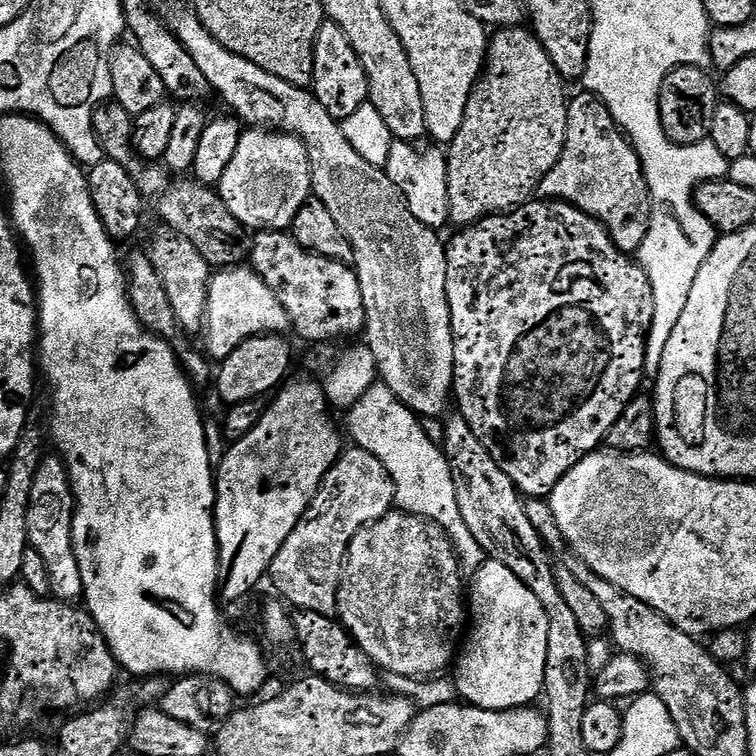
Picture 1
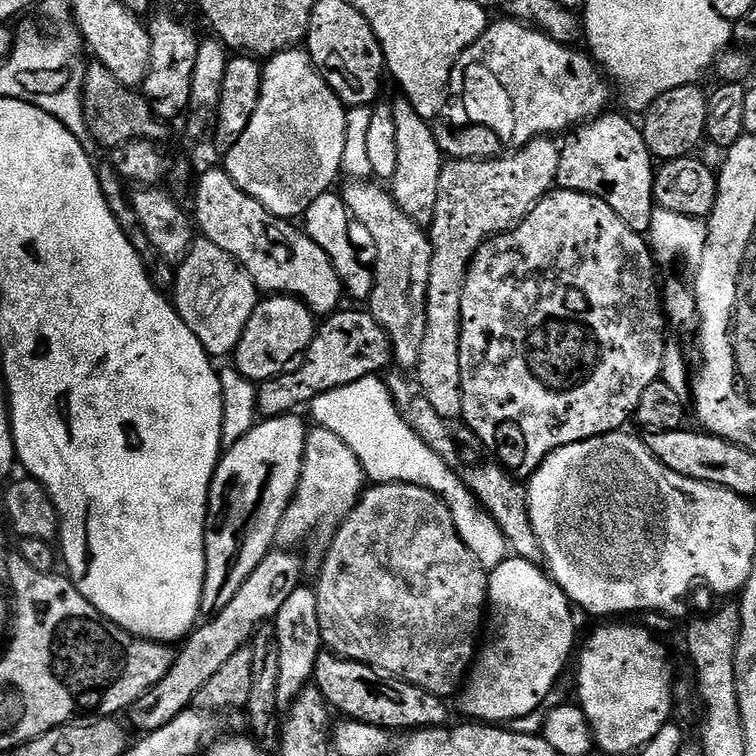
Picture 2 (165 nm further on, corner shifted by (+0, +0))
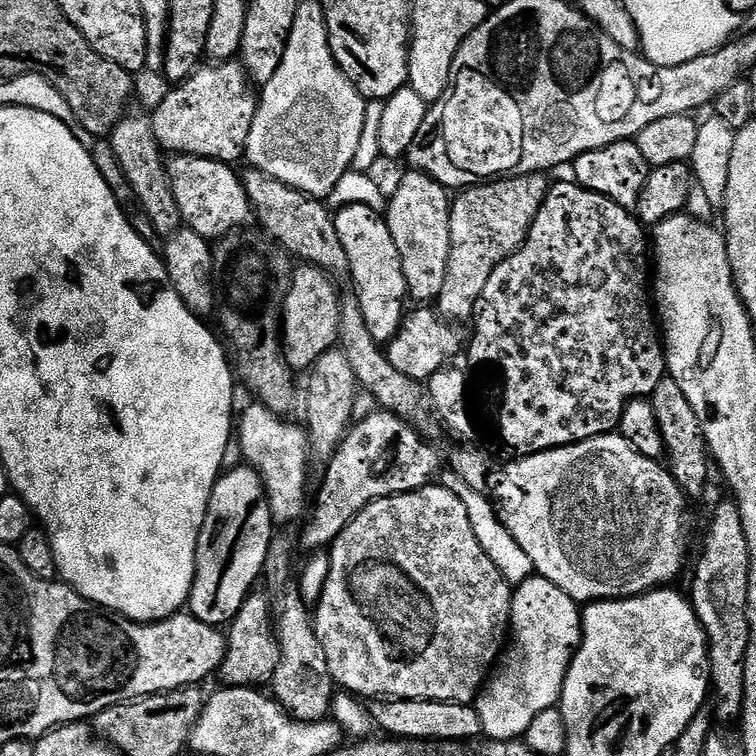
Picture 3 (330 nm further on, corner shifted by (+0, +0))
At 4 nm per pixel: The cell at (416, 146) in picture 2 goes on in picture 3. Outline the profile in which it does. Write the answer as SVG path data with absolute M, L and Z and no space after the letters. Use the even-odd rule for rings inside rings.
M408 170L408 173L396 184L396 189L390 192L386 204L386 219L390 226L390 234L394 234L394 246L398 246L398 254L402 258L402 274L406 274L408 295L416 302L432 302L439 297L442 282L446 280L446 270L450 262L450 192L437 180L430 178L425 172Z

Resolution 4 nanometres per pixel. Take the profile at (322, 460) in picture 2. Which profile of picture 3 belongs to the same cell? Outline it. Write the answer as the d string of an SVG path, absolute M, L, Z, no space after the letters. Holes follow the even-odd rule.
M252 402L252 405L249 406L248 409L245 410L244 413L239 413L238 416L238 440L240 436L240 452L242 455L245 456L247 463L249 465L255 466L260 475L264 477L264 486L268 489L268 501L270 502L270 506L272 507L272 519L275 521L277 525L280 526L292 526L295 525L297 522L296 519L299 518L300 515L304 512L304 503L309 503L310 500L310 492L308 496L308 456L310 460L310 445L308 442L308 433L305 431L303 427L300 428L296 424L291 424L291 419L285 418L283 416L278 415L276 412L271 412L271 410L266 407L266 405L261 404L259 402Z

